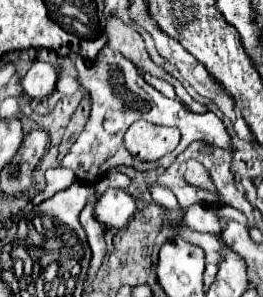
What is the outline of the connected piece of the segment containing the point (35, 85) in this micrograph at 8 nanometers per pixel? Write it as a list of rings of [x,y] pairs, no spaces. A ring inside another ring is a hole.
[[[35,60],[33,66],[27,70],[27,74],[21,78],[25,94],[35,100],[49,96],[55,88],[55,82],[57,82],[57,70],[53,68],[53,64],[43,60]]]

